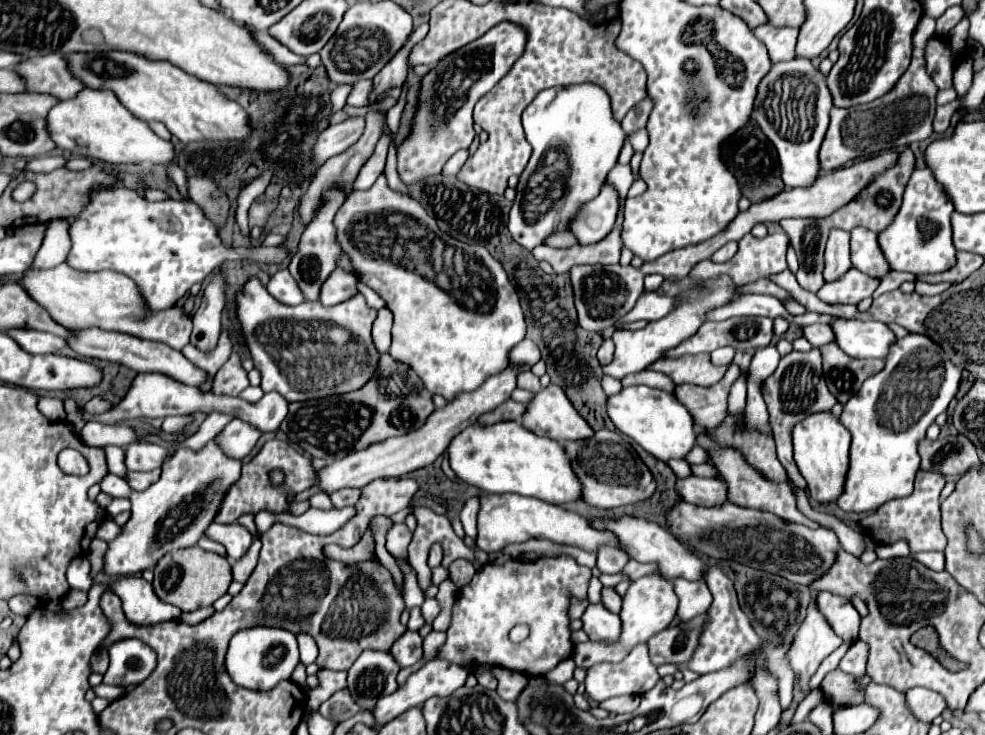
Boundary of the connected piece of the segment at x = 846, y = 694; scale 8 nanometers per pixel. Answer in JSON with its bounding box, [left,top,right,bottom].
[819,668,871,706]

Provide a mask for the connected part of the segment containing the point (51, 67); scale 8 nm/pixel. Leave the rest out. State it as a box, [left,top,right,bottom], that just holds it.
[13,54,85,100]

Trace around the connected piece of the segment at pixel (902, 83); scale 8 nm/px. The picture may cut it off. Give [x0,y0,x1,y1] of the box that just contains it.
[819,16,939,172]

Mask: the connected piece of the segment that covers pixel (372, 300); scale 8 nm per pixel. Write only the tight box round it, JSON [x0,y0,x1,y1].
[357,282,385,310]

